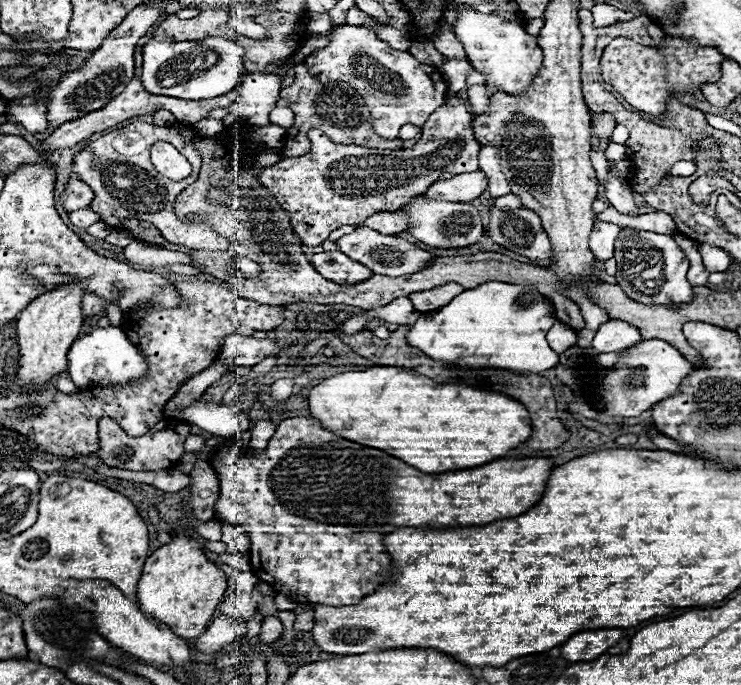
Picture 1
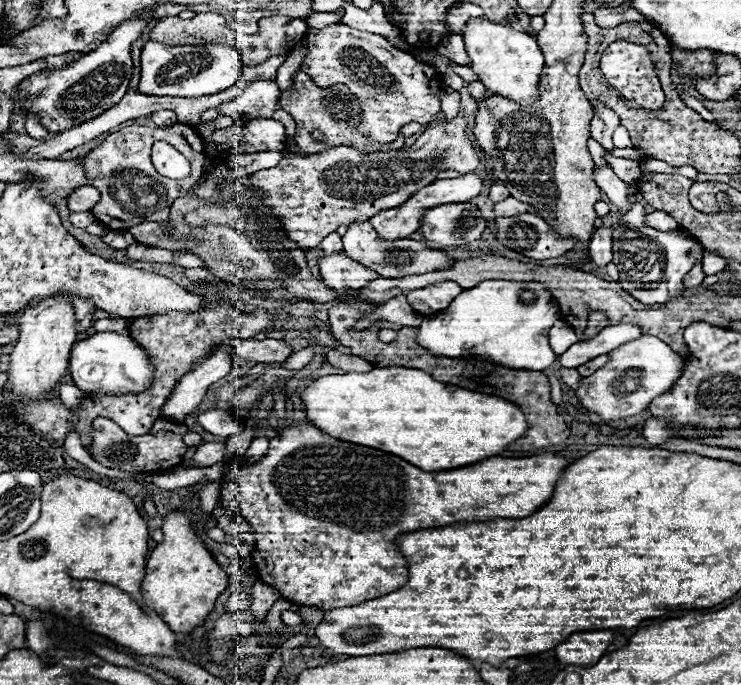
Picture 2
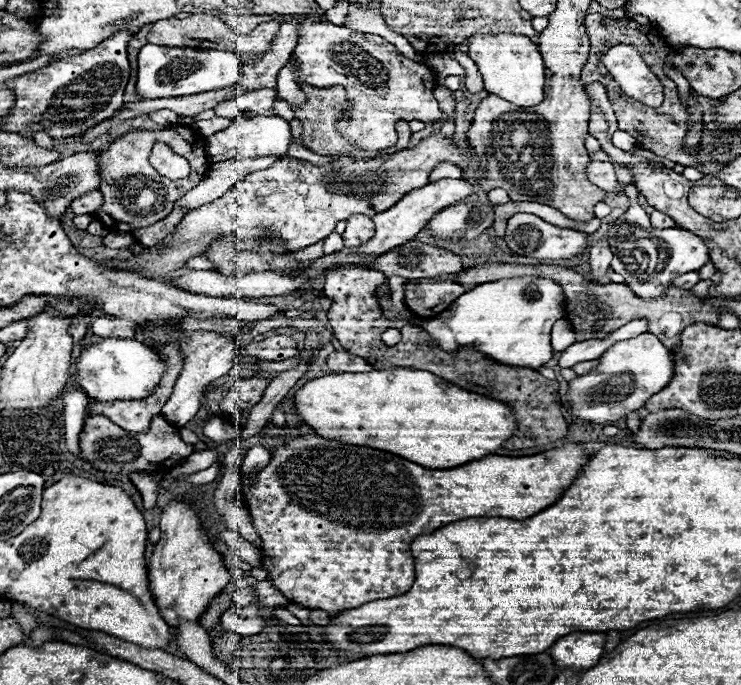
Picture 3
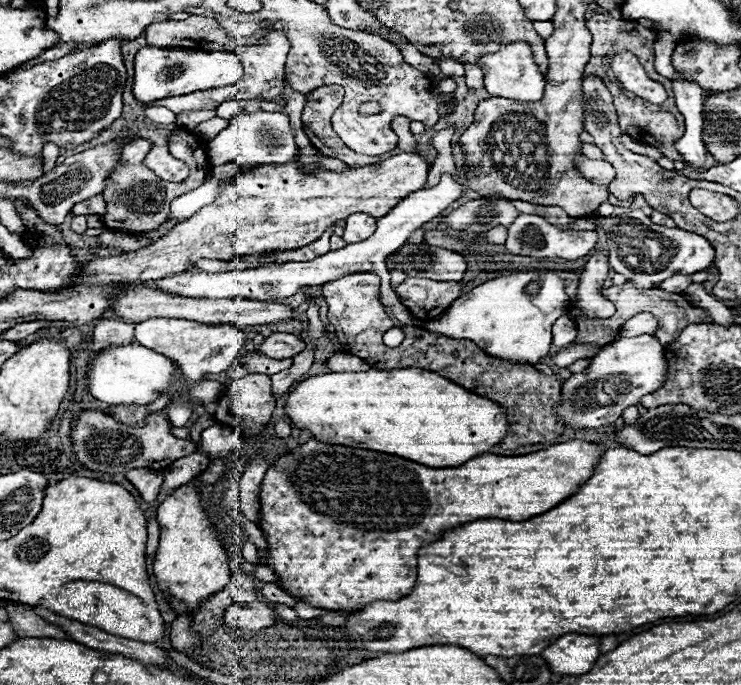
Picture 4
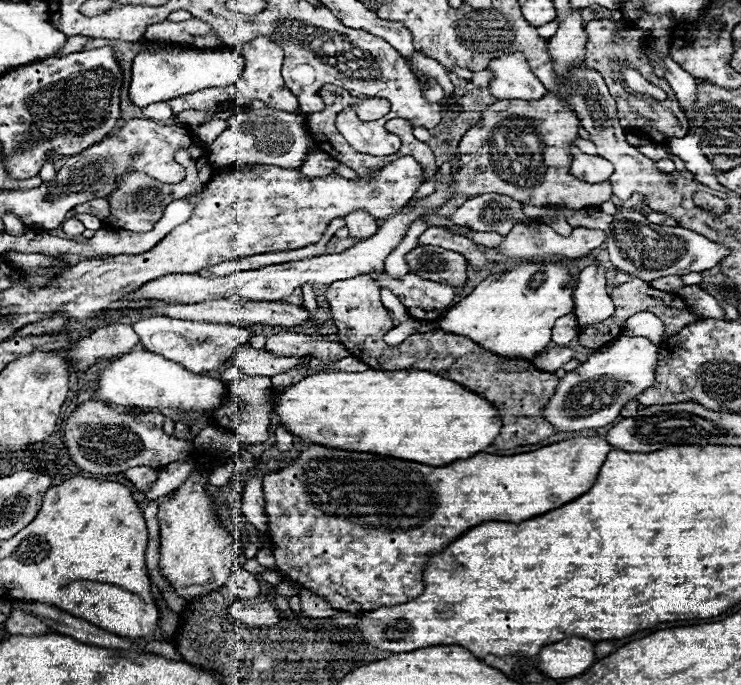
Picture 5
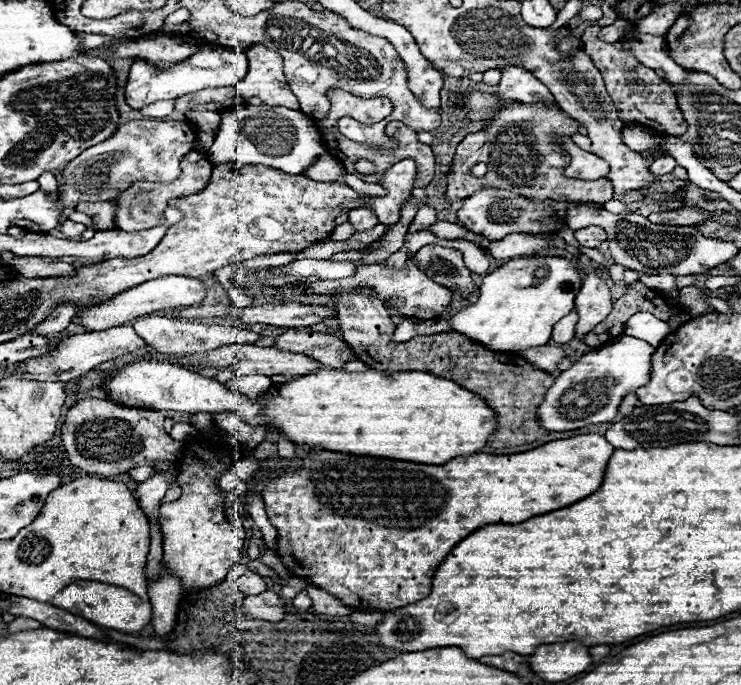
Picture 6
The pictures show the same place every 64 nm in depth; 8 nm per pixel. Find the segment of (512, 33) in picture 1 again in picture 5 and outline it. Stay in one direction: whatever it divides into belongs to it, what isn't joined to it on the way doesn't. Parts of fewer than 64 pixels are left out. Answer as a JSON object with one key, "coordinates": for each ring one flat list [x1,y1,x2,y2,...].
{"coordinates":[[520,52,494,58,486,70,494,74,488,88,498,100,540,100,546,94,544,84,534,76]]}

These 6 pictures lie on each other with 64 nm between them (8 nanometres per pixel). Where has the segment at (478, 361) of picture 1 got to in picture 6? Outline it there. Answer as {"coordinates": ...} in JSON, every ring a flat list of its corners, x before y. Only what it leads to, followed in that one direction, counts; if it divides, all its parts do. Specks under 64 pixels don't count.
{"coordinates":[[514,258,484,276,478,298,448,318,452,330,480,342,496,352,520,352,548,344,552,326,574,310,574,298,582,278,566,258]]}

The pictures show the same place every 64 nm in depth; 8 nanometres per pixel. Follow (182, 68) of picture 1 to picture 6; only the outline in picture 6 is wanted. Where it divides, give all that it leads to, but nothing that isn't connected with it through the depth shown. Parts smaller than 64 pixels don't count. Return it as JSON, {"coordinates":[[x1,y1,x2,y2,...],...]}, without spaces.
{"coordinates":[[204,46,200,52,192,54,192,58,186,58,184,62,178,62,170,66,168,70,160,70,152,62,136,60,130,68,130,78,126,84,126,102,140,110,152,102,158,100,172,100,190,92,198,92,202,88,222,88,222,86,234,86,240,82,248,72,248,60,242,50,226,50,220,46]]}

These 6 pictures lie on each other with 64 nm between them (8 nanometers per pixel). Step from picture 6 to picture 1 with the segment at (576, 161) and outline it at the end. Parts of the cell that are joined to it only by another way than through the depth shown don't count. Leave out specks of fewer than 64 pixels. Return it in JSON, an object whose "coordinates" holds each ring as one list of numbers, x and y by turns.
{"coordinates":[[608,174,606,198,622,214,634,214,638,208,632,196,632,186,624,178,614,178,612,174]]}

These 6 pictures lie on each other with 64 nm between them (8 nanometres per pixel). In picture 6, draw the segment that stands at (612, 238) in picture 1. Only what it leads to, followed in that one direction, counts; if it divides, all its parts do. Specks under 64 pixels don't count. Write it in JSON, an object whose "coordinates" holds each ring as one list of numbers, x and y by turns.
{"coordinates":[[588,272,582,278,582,288,576,294,574,312,580,318,576,326,576,338,584,338,596,324,600,324,612,312,612,300,606,280,600,278,596,272]]}

